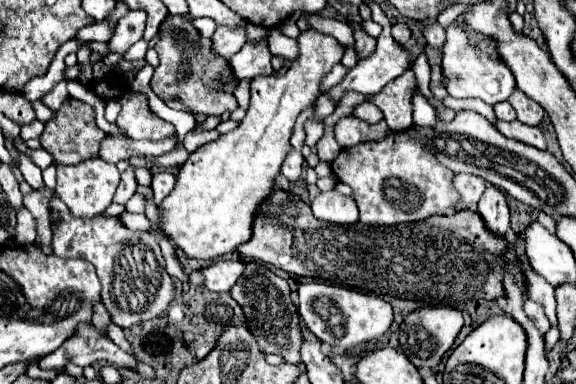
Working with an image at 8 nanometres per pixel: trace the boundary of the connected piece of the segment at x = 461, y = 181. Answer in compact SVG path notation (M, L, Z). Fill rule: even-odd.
M460 173L454 174L452 186L460 194L460 200L456 202L456 210L464 210L464 208L474 208L478 204L482 192L487 187L487 182L480 176Z

